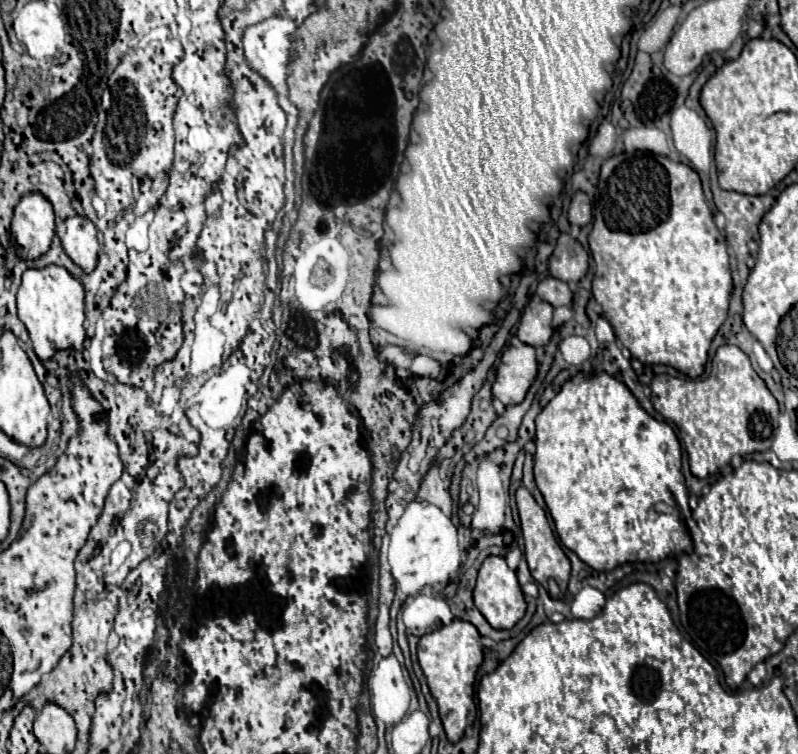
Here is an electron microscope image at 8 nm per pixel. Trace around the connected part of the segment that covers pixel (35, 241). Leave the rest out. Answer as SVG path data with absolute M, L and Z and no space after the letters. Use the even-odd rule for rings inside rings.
M32 192L22 196L14 208L12 240L18 256L24 260L38 260L44 256L54 238L54 210L52 204L40 194Z

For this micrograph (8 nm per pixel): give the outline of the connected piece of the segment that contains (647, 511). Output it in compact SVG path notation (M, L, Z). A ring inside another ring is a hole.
M598 372L598 374L576 374L574 378L570 378L562 390L548 402L548 406L538 414L536 418L536 454L534 454L534 478L538 484L538 490L542 492L548 512L554 520L556 532L560 542L572 550L582 562L590 564L590 568L594 568L596 572L610 572L616 566L622 566L626 562L660 562L668 556L680 554L680 552L694 552L692 548L692 540L690 540L690 530L686 526L686 512L688 512L688 490L684 484L684 476L682 476L682 448L678 444L678 438L674 434L674 430L666 424L666 422L658 422L652 416L648 416L644 412L644 408L638 404L638 400L632 396L632 392L618 382L616 378L608 376L606 372ZM666 502L668 506L672 506L672 512L664 514L664 512L656 512L656 504Z

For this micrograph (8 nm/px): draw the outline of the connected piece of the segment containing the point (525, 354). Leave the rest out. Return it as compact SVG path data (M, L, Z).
M528 344L514 348L510 346L500 360L496 382L492 386L494 398L498 398L504 406L520 404L526 398L528 388L532 386L538 374L536 350Z

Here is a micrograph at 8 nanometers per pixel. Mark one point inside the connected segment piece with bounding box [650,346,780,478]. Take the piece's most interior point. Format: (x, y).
(729, 412)

